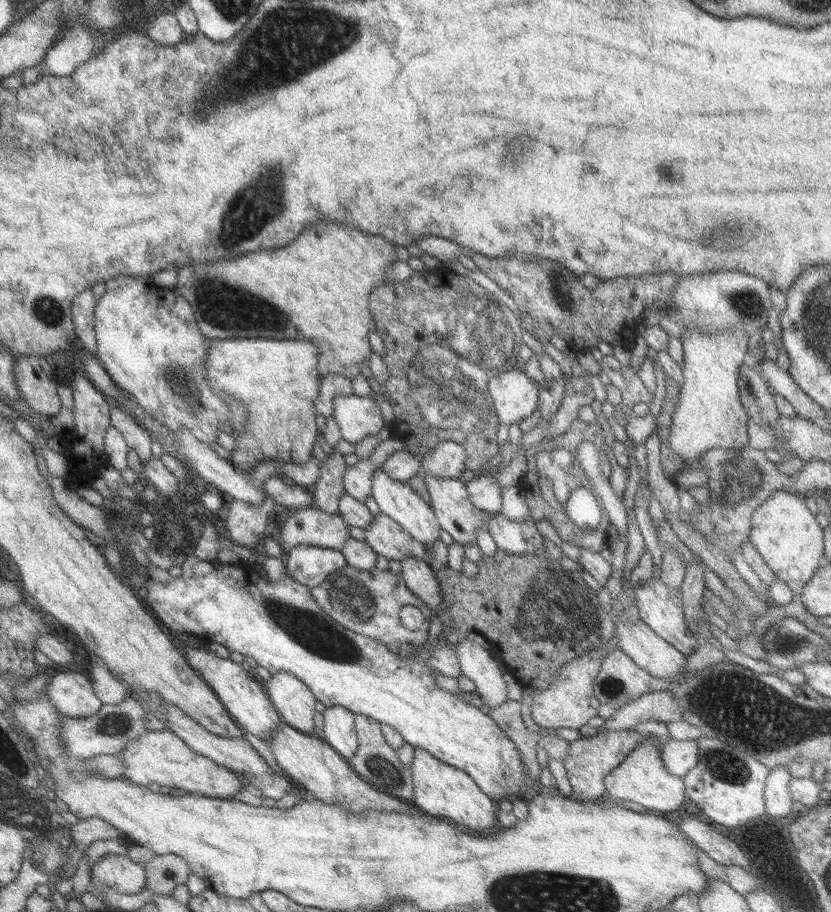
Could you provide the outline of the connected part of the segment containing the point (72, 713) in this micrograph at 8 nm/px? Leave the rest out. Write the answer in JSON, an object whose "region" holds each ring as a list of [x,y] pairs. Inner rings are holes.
{"region":[[[54,670],[53,677],[46,684],[47,698],[59,715],[72,719],[87,718],[101,707],[90,680],[74,671]]]}

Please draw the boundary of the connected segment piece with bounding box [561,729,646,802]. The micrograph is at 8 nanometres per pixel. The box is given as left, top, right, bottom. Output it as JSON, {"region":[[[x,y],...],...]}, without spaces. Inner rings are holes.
{"region":[[[632,730],[603,731],[597,735],[580,737],[568,744],[568,752],[562,759],[567,775],[567,782],[571,787],[570,799],[596,801],[604,798],[603,778],[616,768],[632,749],[643,740],[644,733]]]}

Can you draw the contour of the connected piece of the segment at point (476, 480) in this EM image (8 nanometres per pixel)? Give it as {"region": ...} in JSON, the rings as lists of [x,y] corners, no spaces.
{"region":[[[480,473],[465,484],[467,498],[473,506],[490,515],[499,511],[501,505],[501,486],[497,484],[493,473]]]}

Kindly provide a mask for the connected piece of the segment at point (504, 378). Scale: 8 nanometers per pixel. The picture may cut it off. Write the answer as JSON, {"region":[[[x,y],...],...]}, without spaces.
{"region":[[[513,368],[491,376],[486,390],[498,424],[519,424],[533,414],[538,404],[537,384],[521,369]]]}

